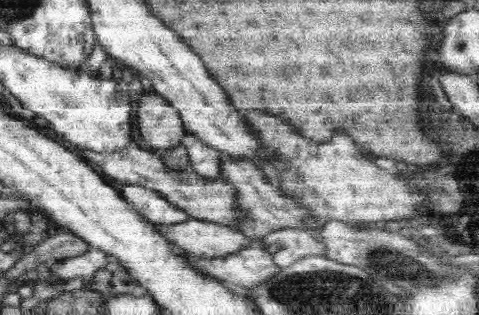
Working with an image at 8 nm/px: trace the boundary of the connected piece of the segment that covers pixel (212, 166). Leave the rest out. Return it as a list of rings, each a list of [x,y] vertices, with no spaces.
[[[189,130],[184,131],[182,145],[187,149],[190,169],[199,176],[215,180],[220,175],[222,152],[195,136]]]

